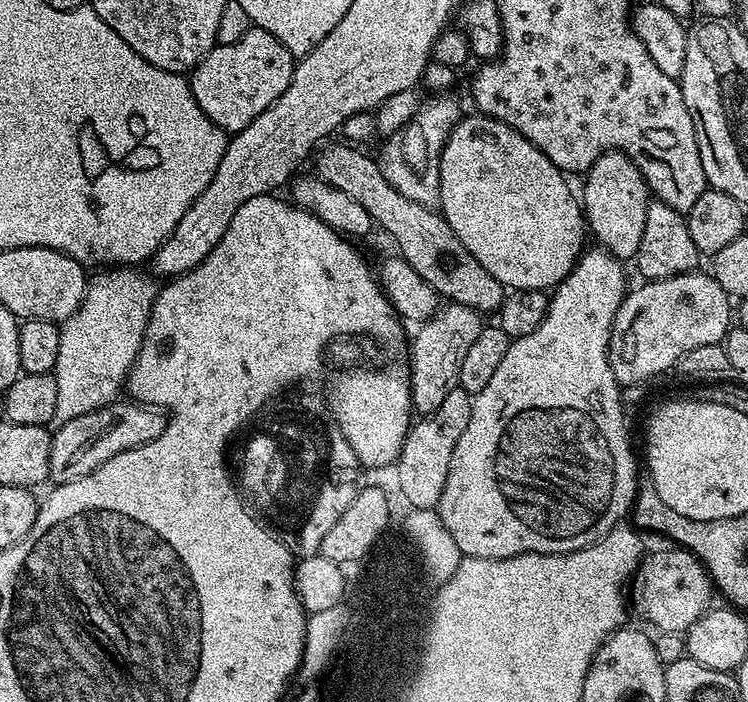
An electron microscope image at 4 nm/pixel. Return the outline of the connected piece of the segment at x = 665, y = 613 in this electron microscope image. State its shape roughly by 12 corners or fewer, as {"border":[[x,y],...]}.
{"border":[[679,546],[641,559],[630,584],[656,630],[684,634],[713,603]]}

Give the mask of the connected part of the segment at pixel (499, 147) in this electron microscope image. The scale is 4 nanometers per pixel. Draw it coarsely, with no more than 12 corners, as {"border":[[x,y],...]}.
{"border":[[465,115],[439,211],[505,289],[555,289],[581,201],[534,142]]}

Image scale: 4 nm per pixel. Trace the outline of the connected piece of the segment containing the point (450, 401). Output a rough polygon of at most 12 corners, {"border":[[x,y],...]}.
{"border":[[455,388],[409,427],[395,466],[411,505],[436,508],[473,397]]}

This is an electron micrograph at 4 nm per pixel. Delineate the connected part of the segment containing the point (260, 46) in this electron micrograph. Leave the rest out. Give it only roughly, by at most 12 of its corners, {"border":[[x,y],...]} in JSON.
{"border":[[253,26],[190,73],[225,134],[250,126],[290,86],[291,50]]}

